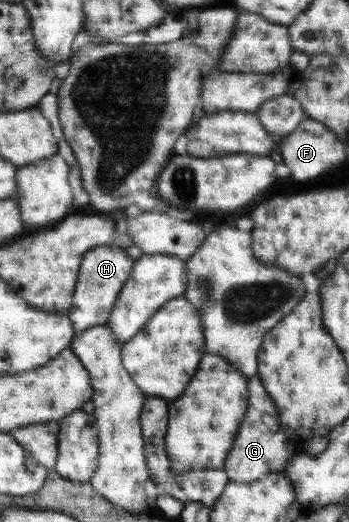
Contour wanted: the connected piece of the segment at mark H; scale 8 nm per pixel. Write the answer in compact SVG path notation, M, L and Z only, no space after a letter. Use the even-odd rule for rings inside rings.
M117 246L95 247L82 255L79 275L73 291L72 306L68 311L74 335L106 323L123 284L131 275L133 264L131 257Z

